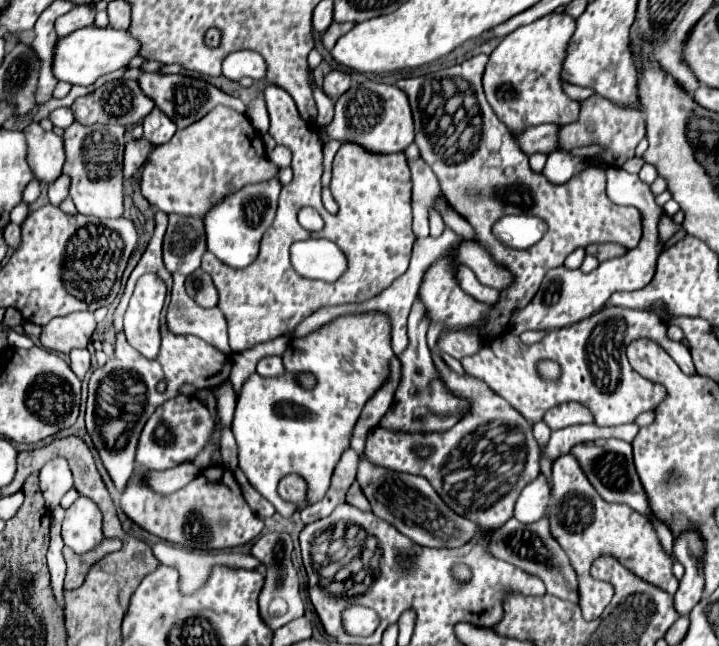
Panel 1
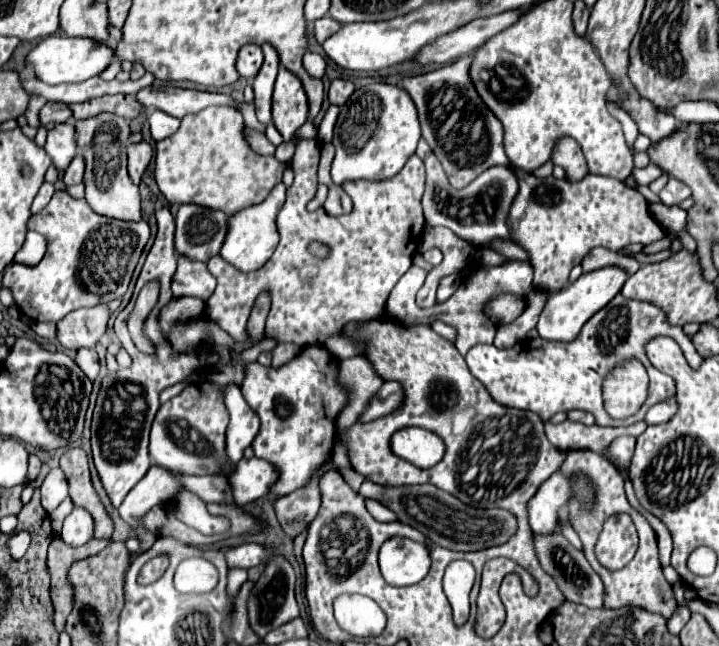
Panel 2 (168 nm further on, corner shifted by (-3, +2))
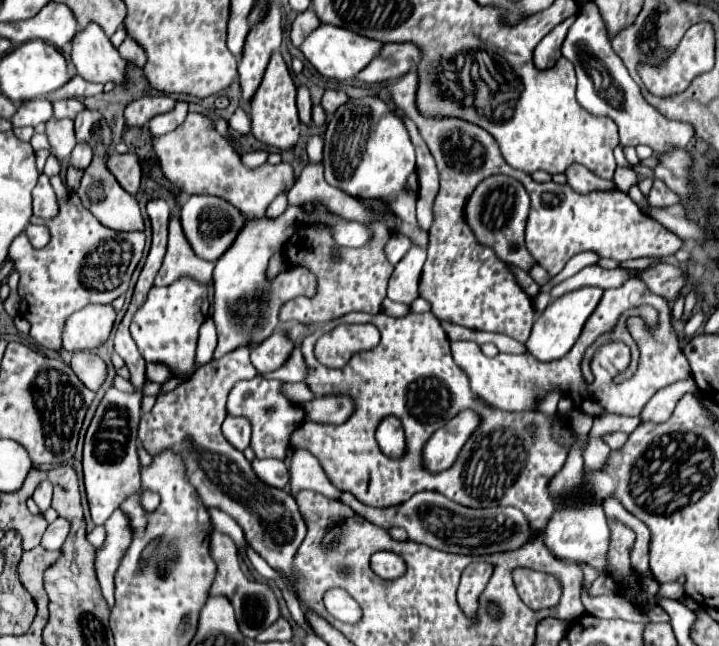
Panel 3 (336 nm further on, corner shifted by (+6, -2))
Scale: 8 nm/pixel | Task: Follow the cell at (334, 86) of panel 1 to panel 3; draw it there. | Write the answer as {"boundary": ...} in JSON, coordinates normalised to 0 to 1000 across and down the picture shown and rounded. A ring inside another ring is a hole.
{"boundary":[[[453,139],[451,149],[448,149],[448,167],[451,167],[453,176],[459,180],[459,176],[465,176],[467,167],[476,164],[481,155],[484,155],[481,142],[476,142],[476,139]]]}

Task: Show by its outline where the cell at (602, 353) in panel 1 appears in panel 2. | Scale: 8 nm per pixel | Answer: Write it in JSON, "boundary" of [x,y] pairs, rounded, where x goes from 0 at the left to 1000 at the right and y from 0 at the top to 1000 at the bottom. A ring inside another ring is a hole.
{"boundary":[[[858,455],[836,486],[828,486],[808,509],[803,529],[764,529],[764,526],[725,526],[713,539],[694,542],[686,533],[661,533],[650,548],[647,560],[655,579],[677,601],[688,622],[705,632],[722,632],[750,641],[758,653],[775,641],[789,635],[816,635],[828,644],[833,659],[875,659],[894,650],[897,638],[939,610],[939,591],[933,582],[917,576],[905,567],[897,548],[897,533],[914,520],[936,523],[961,570],[972,570],[978,554],[969,548],[961,523],[950,514],[947,505],[936,505],[928,498],[925,483],[903,467],[894,464],[875,464],[866,455]],[[869,554],[889,554],[903,579],[903,613],[892,635],[869,650],[850,647],[836,619],[836,591],[847,579],[847,573],[869,557]]]}

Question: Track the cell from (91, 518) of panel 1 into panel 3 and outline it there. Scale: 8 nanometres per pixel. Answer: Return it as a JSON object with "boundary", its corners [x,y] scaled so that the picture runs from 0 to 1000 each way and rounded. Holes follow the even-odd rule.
{"boundary":[[[78,802],[58,830],[58,845],[64,851],[83,851],[97,827],[97,808],[92,802]]]}

